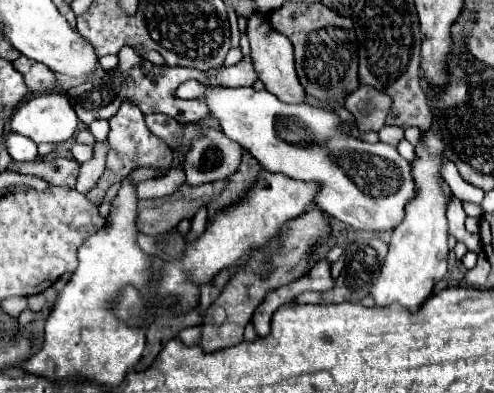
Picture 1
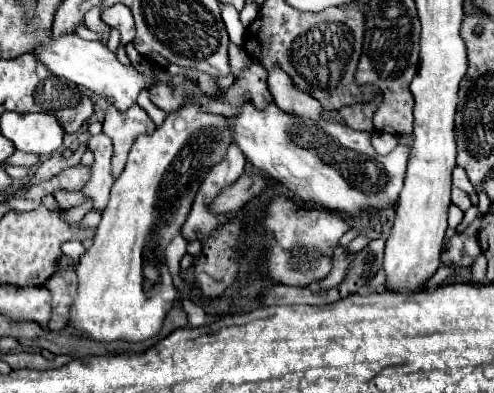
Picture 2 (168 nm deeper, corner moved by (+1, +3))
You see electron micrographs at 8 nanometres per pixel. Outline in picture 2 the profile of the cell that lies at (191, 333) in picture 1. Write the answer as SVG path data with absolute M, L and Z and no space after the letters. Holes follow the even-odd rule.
M189 302L189 304L185 304L185 310L187 310L187 314L189 314L189 324L191 326L195 326L195 328L199 328L199 326L203 326L203 324L207 324L205 322L205 310L203 308L197 308L193 302Z

